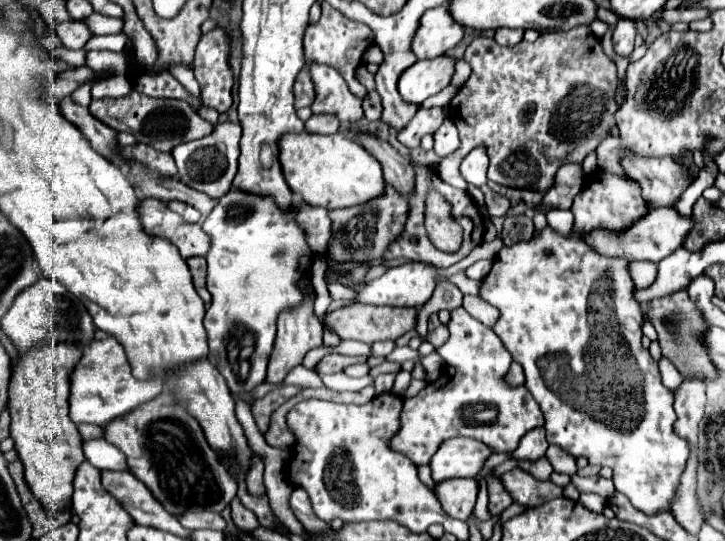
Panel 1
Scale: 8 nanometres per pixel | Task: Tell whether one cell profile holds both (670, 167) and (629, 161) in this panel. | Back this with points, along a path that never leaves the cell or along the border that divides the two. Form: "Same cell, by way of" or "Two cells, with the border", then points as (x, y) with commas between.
Same cell, by way of (668, 169)

